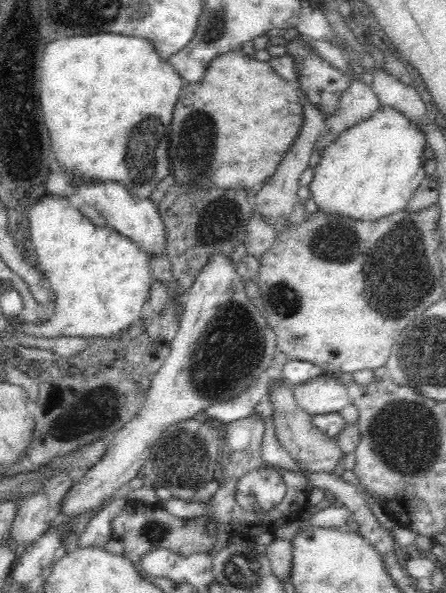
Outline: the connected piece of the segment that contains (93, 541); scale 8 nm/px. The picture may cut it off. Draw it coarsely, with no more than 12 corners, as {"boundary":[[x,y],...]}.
{"boundary":[[121,489],[94,516],[77,548],[104,548],[112,539],[112,518],[124,507]]}

